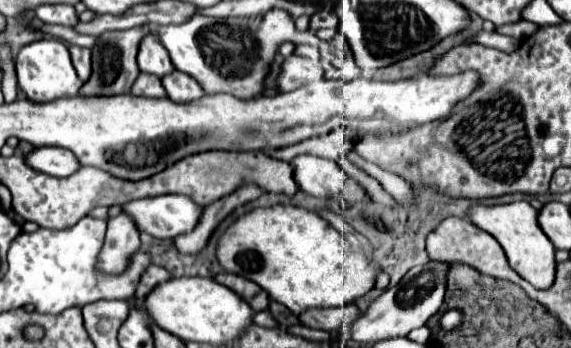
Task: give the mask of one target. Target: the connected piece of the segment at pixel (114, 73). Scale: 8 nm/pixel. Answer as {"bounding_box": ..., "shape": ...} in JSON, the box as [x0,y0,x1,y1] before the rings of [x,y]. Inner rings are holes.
{"bounding_box":[81,25,151,97],"shape":[[[151,25],[143,27],[131,27],[125,31],[105,31],[97,37],[97,43],[93,47],[93,75],[91,79],[81,87],[81,95],[93,97],[93,95],[123,95],[131,91],[133,81],[139,75],[137,67],[137,49],[145,35],[151,33]]]}

